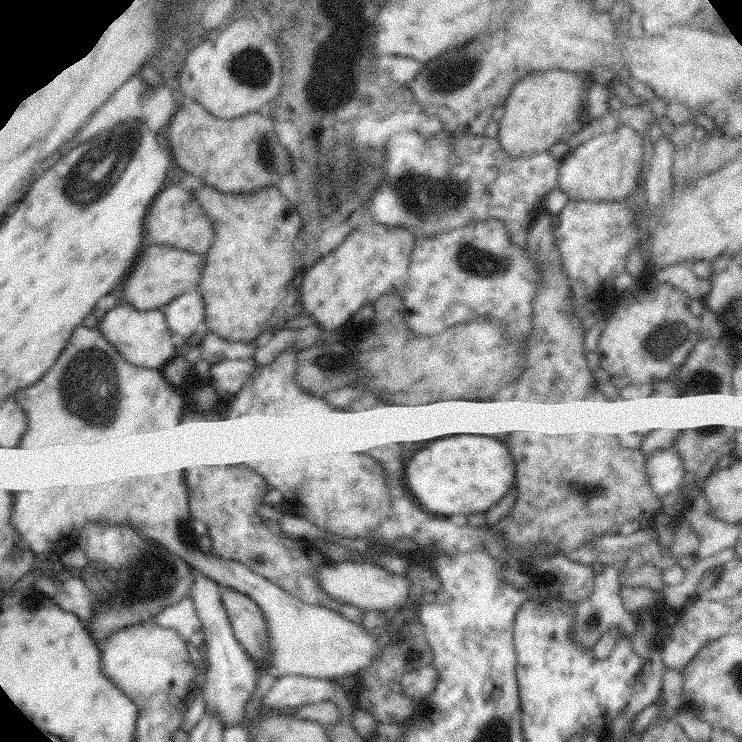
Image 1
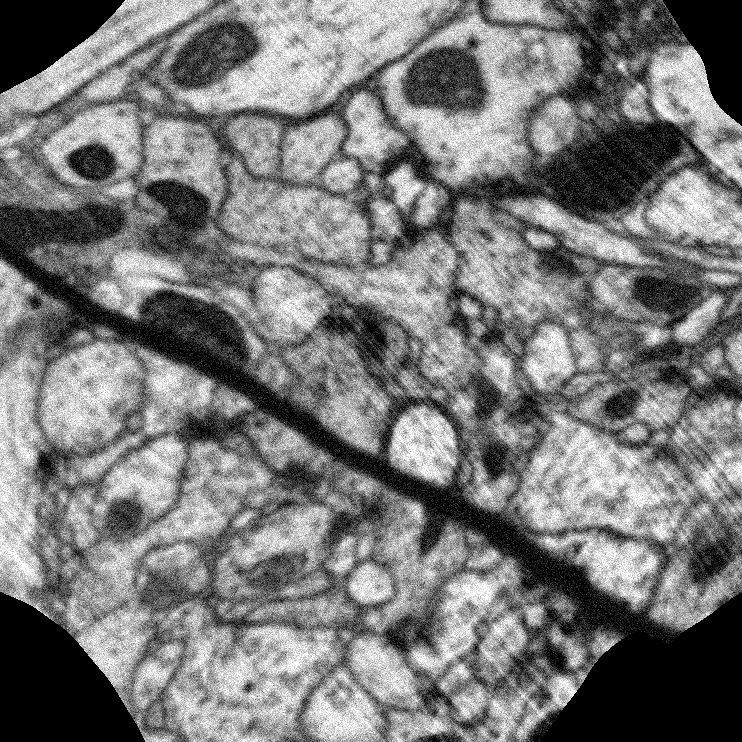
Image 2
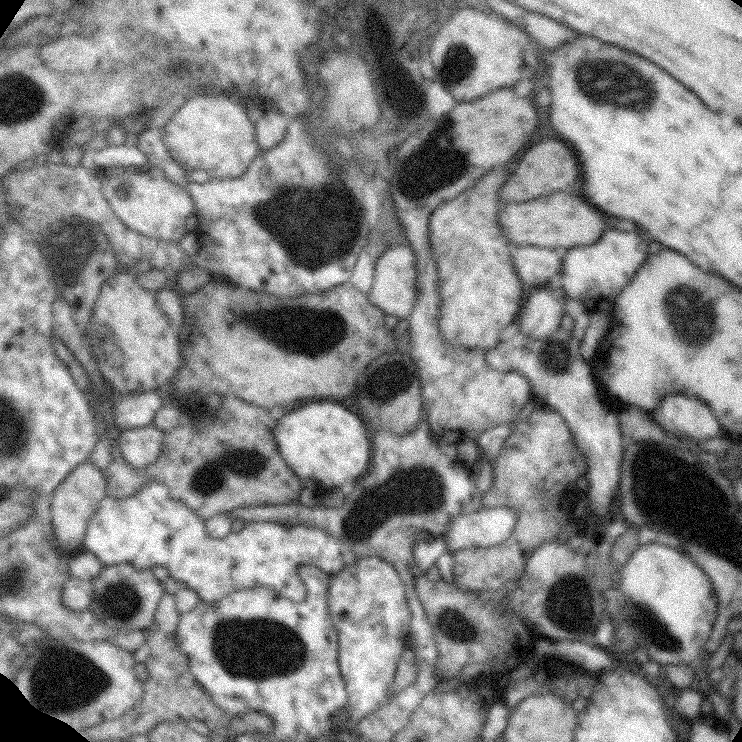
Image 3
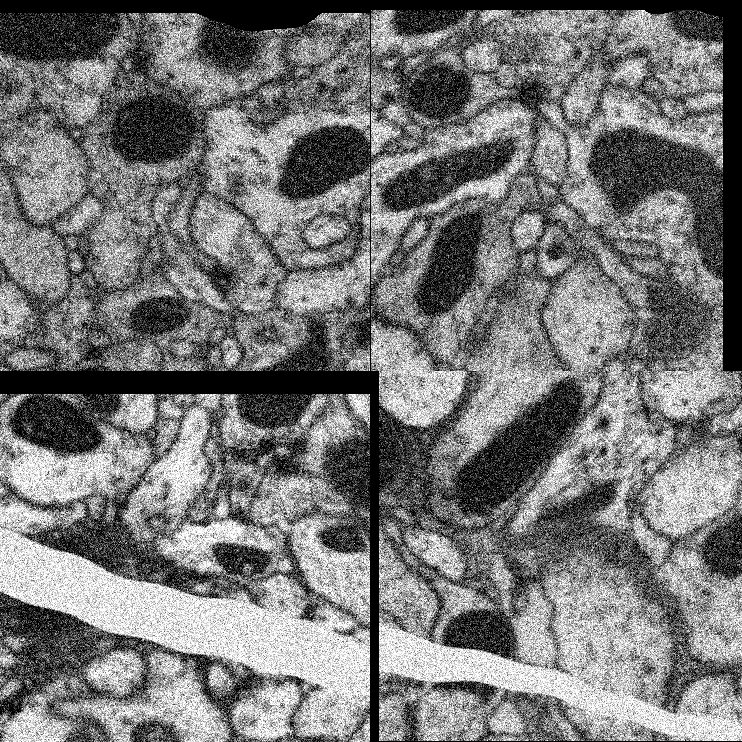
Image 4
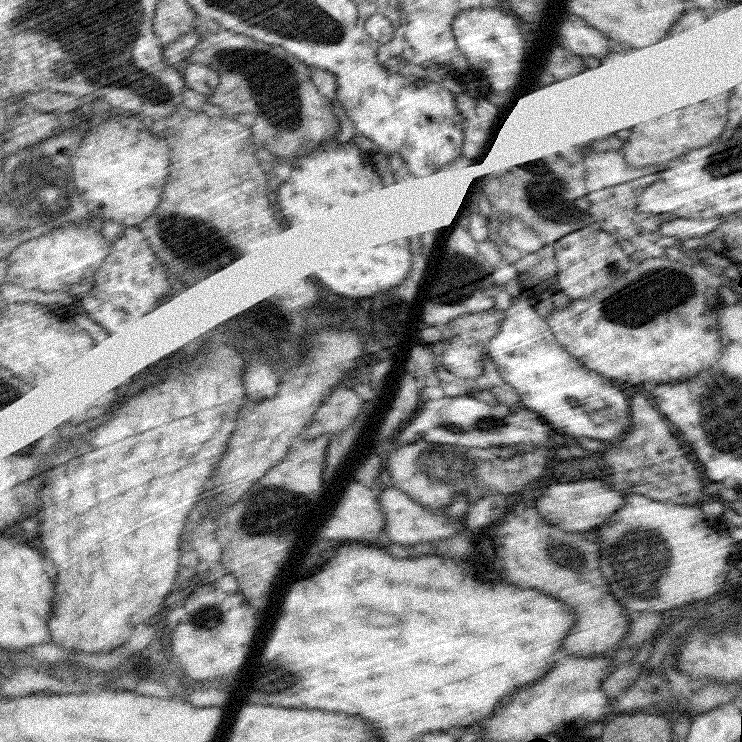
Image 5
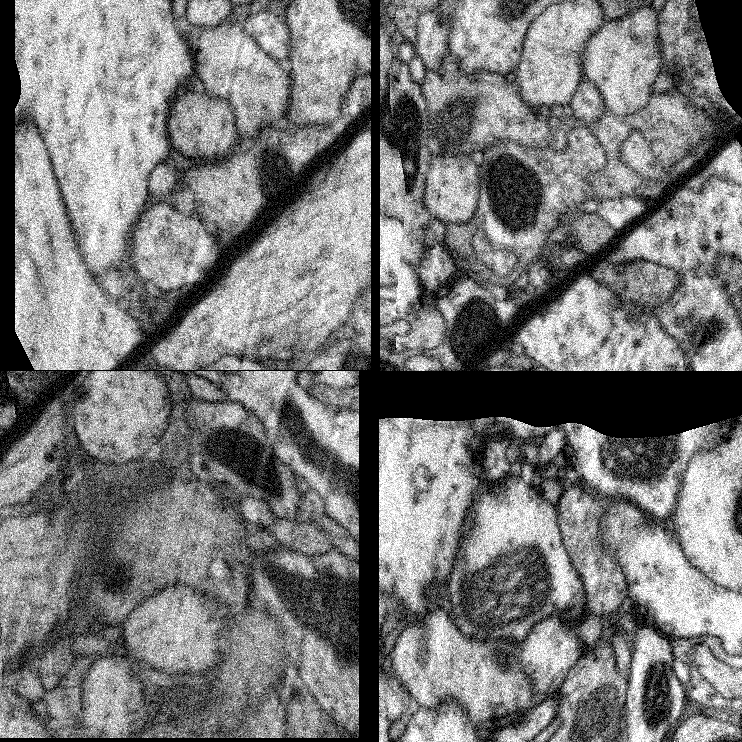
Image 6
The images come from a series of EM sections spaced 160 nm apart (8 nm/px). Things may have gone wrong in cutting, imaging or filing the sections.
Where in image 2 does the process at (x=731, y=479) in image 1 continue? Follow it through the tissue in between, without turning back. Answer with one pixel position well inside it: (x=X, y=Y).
(x=342, y=716)

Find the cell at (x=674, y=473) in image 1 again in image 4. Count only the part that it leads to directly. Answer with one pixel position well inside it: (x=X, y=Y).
(x=524, y=231)

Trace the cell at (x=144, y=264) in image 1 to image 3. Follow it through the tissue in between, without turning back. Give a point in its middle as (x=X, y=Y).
(x=560, y=221)

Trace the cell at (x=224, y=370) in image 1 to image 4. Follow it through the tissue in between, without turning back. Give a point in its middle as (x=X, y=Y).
(x=282, y=598)

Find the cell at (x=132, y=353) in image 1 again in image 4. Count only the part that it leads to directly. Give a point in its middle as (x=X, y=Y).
(x=263, y=714)

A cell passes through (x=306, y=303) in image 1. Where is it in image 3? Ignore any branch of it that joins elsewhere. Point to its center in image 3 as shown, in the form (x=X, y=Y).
(x=395, y=287)

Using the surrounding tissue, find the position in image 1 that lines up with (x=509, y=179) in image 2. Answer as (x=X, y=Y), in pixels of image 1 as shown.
(x=159, y=501)

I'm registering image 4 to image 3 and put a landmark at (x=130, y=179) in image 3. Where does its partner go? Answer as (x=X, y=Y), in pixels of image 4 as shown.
(x=722, y=398)

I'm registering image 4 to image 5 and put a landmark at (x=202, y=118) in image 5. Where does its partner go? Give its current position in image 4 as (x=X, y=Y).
(x=524, y=275)

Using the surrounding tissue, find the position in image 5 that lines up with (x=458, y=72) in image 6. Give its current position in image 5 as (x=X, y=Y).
(x=667, y=206)

